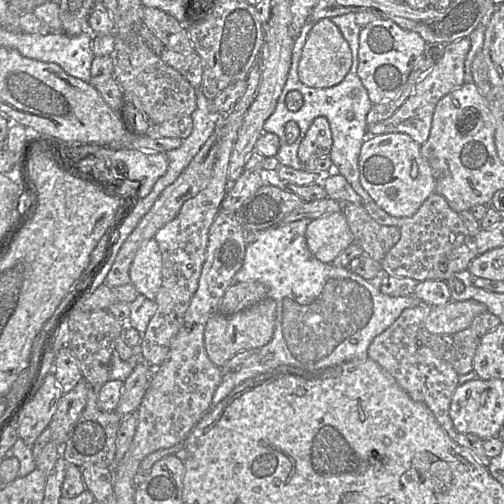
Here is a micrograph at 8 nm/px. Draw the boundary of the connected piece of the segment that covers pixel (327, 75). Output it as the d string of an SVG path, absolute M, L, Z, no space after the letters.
M330 18L315 22L311 29L298 66L302 83L314 88L330 88L343 81L352 65L352 52L340 29Z

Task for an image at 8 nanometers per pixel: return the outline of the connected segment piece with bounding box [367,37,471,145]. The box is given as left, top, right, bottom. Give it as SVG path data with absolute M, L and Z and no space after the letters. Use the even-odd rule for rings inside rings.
M469 37L446 44L443 56L436 65L425 74L416 84L412 94L402 106L388 119L375 125L368 126L368 135L381 135L387 133L406 133L419 145L423 145L430 136L432 120L437 103L446 94L462 86L465 74L465 59L470 49Z

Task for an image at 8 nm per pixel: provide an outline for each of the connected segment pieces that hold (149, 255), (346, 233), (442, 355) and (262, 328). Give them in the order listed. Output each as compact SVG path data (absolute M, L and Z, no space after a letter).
M155 238L139 248L131 263L129 276L139 294L155 301L162 284L162 255Z
M342 211L312 219L307 225L305 238L311 254L323 263L333 263L354 243L354 236Z
M485 312L476 316L467 328L454 334L433 334L421 328L418 331L418 339L424 346L432 350L436 356L448 363L458 375L463 375L473 370L473 358L482 337L499 324L500 319L496 315Z
M266 297L254 305L234 313L224 315L220 312L208 319L204 329L204 346L209 359L219 368L221 368L235 354L244 350L257 350L266 345L273 336L276 319L276 302L271 297Z

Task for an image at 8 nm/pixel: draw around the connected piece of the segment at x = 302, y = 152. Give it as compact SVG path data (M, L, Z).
M323 116L317 117L299 145L299 159L305 164L310 159L329 156L332 145L333 138L328 119Z

